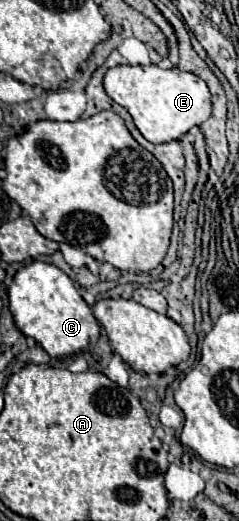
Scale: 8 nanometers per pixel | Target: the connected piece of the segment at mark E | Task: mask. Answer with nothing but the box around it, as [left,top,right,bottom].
[103,65,211,143]

